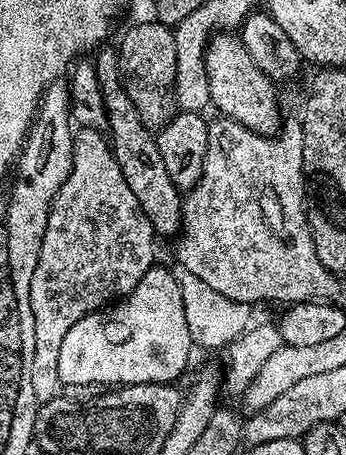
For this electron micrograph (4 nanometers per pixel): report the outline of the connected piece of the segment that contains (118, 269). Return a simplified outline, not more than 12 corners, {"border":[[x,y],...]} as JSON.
{"border":[[80,127],[30,277],[37,404],[70,325],[129,295],[156,230]]}

